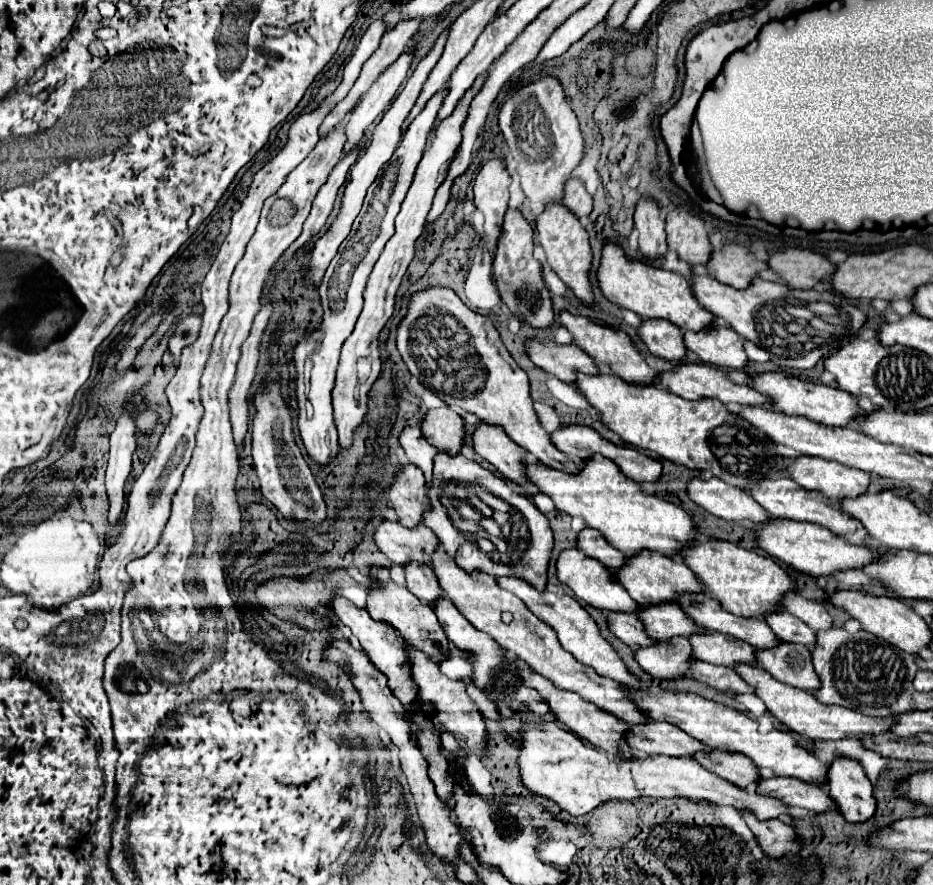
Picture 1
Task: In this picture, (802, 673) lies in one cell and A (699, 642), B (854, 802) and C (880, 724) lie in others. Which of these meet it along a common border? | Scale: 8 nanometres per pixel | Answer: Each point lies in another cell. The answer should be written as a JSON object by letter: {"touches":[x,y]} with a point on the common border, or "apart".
{"A":{"touches":[754,656]},"B":"apart","C":{"touches":[782,681]}}

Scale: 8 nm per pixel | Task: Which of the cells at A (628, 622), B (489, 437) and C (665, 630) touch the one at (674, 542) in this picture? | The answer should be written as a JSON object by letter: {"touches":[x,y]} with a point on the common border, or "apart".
{"A":"apart","B":{"touches":[525,472]},"C":"apart"}

